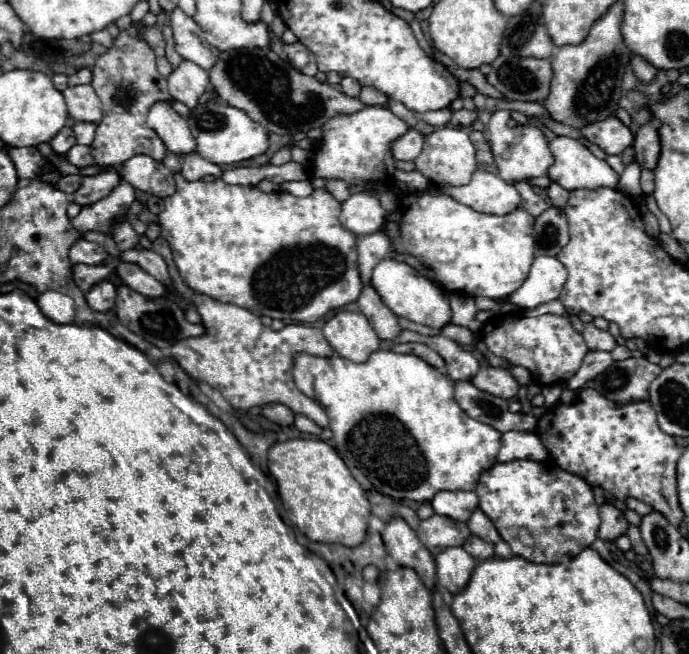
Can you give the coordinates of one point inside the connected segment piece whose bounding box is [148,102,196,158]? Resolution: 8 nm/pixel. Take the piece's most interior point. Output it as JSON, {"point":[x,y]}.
{"point":[173,129]}

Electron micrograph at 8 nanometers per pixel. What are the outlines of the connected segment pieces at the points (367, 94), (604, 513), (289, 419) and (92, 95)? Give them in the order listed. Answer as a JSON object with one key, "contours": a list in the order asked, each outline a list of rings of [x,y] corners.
{"contours":[[[[364,86],[362,92],[360,92],[360,100],[366,104],[366,106],[384,106],[388,104],[388,98],[378,92],[376,88],[370,88],[370,86]]],[[[605,502],[599,508],[600,518],[602,518],[602,524],[600,524],[600,530],[598,530],[598,536],[602,540],[616,540],[618,536],[626,534],[628,530],[628,522],[624,518],[624,514],[618,510],[610,502]]],[[[266,404],[262,408],[262,414],[280,426],[292,426],[294,424],[294,412],[288,410],[288,406],[284,406],[284,404]]],[[[90,84],[86,86],[68,86],[64,92],[64,100],[68,104],[68,116],[74,122],[94,122],[98,124],[102,118],[102,106],[96,98],[96,92]]]]}

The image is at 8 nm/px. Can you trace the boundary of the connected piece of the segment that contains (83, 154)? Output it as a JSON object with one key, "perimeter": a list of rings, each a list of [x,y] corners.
{"perimeter":[[[72,146],[70,152],[68,152],[68,162],[78,166],[78,168],[94,166],[94,158],[90,156],[90,148],[88,146]]]}

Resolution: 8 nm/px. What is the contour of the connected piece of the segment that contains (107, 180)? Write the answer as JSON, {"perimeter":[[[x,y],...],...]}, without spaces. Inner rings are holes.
{"perimeter":[[[104,168],[102,172],[98,172],[94,176],[86,176],[82,180],[82,186],[78,188],[78,192],[74,192],[74,202],[80,206],[94,204],[94,202],[106,198],[118,182],[120,182],[120,174],[114,168]]]}

